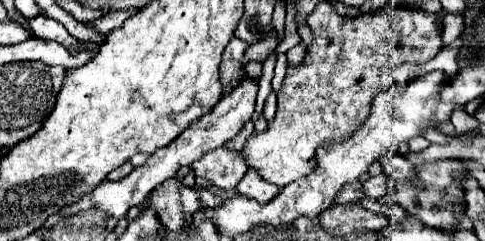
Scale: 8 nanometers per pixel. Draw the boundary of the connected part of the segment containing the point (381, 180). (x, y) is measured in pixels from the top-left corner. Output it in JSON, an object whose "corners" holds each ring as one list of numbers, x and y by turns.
{"corners":[[382,173,382,175,376,175,376,177,370,177,368,181,362,183,362,193,366,197,372,197,372,199,380,199,388,193,388,175]]}

